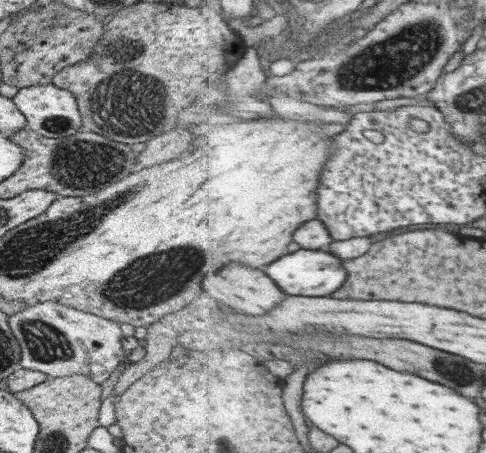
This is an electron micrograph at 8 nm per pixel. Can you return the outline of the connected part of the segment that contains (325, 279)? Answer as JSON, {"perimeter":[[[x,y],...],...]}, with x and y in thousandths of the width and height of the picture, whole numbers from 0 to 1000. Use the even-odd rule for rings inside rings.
{"perimeter":[[[617,547],[613,554],[582,563],[560,585],[547,589],[547,605],[580,636],[591,651],[634,651],[634,656],[671,656],[700,638],[716,616],[706,574],[669,550],[638,552]]]}

